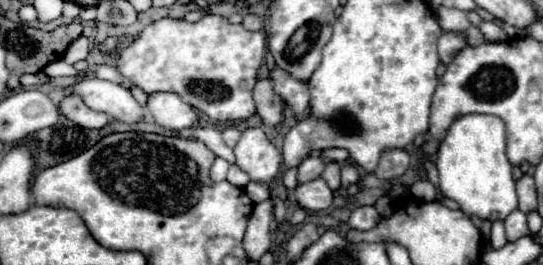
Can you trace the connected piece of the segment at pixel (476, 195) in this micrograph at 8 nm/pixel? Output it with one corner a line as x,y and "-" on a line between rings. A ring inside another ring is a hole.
469,113
455,119
439,143
435,163
443,195
457,201
463,213
497,221
517,209
515,181
511,177
511,163
505,155
505,123
497,115

